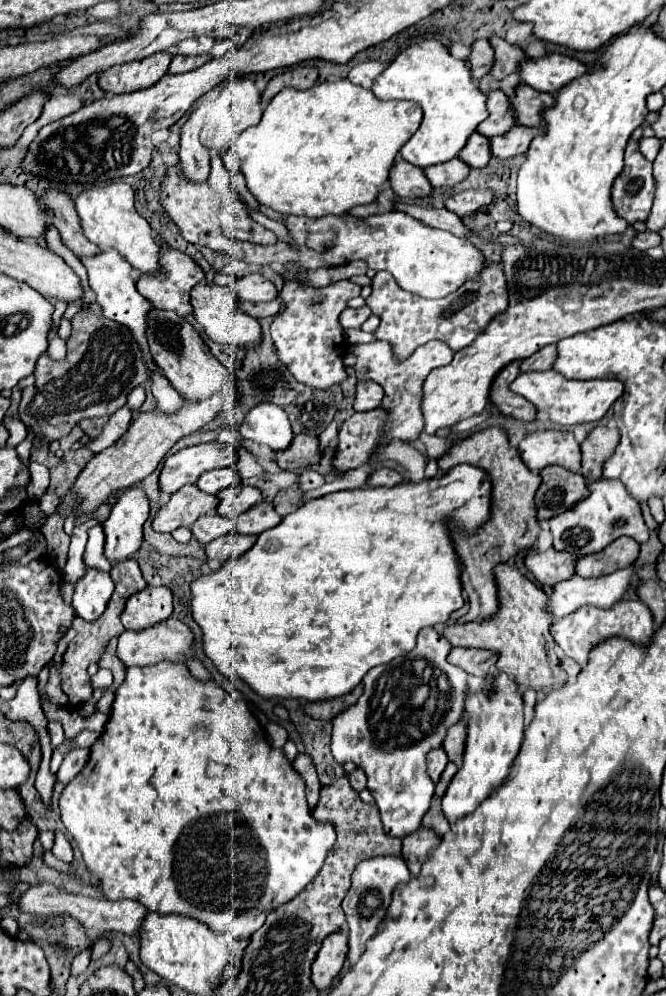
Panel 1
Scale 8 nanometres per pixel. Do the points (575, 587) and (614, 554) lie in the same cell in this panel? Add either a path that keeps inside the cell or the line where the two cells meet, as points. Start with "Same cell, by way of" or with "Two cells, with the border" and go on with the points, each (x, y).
Two cells, with the border (575, 573), (578, 576), (582, 576), (582, 578), (599, 578), (634, 564)

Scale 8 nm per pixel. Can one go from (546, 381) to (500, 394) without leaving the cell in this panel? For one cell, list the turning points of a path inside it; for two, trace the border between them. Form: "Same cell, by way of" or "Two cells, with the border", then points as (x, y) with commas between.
Two cells, with the border (521, 373), (518, 374), (514, 381), (511, 381), (510, 390), (531, 402), (535, 409), (537, 409), (538, 414)

